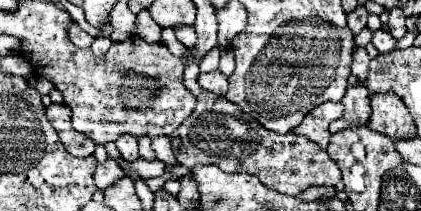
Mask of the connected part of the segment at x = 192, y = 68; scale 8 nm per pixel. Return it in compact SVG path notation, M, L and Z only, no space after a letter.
M173 29L163 31L161 43L167 45L173 55L181 57L181 61L185 63L185 85L197 97L197 107L179 127L181 147L175 149L175 155L181 165L185 165L187 169L193 169L193 165L217 165L227 173L251 173L259 177L265 187L275 189L283 195L297 195L299 191L305 191L313 185L337 185L341 181L341 171L337 169L335 161L311 139L293 131L269 131L253 117L247 117L229 99L215 97L213 93L201 89L197 83L199 63L191 63L191 57L187 57L189 49L177 41Z

